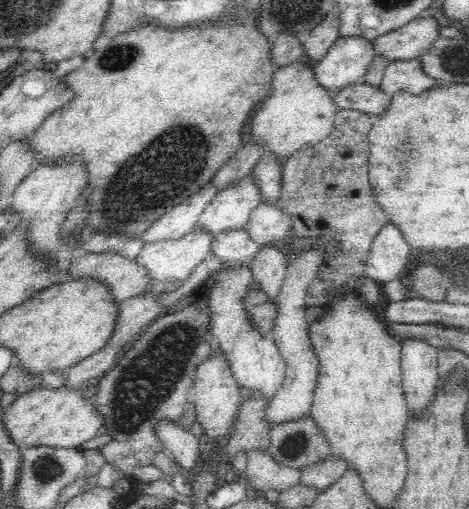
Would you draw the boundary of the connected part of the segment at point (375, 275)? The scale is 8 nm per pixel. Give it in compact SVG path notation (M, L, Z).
M388 222L372 241L365 264L365 278L386 283L400 278L410 267L410 249L396 225Z

